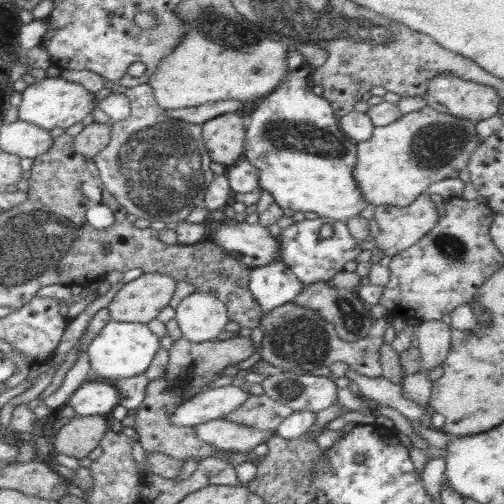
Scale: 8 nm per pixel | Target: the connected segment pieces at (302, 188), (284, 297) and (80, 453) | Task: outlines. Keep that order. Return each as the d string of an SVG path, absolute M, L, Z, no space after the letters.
M289 46L286 63L288 76L274 92L260 100L256 110L249 116L242 158L256 166L260 190L268 191L274 197L274 203L283 210L289 208L296 212L315 212L332 223L346 223L352 218L359 218L371 204L365 200L352 171L356 166L356 142L340 130L338 117L334 116L330 103L322 95L312 93L310 76L313 68L296 47Z
M281 261L253 268L249 275L249 289L260 305L261 312L293 302L304 284Z
M78 415L62 421L54 430L57 454L74 458L88 457L99 446L106 430L110 427L109 417L103 415Z

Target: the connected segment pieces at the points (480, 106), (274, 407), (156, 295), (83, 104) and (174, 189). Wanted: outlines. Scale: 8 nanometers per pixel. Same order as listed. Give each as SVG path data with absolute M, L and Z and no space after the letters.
M453 72L430 79L422 97L438 112L476 122L496 115L503 102L494 87L462 79Z
M248 395L248 399L225 416L228 422L242 424L254 430L276 430L278 425L295 410L269 396Z
M142 274L116 291L108 314L116 322L147 324L170 302L175 288L176 282L167 275Z
M62 76L45 77L40 82L34 82L21 93L22 101L18 106L18 119L30 122L44 130L53 128L70 128L77 122L82 122L88 114L98 108L98 100L94 93L78 83L64 79Z
M148 82L127 88L125 95L130 103L130 116L126 120L111 122L110 142L93 158L100 180L126 213L151 222L162 221L169 227L178 224L184 221L194 208L203 206L206 190L210 182L216 180L210 169L212 160L202 139L203 124L190 124L168 116L166 109L156 102L154 91Z

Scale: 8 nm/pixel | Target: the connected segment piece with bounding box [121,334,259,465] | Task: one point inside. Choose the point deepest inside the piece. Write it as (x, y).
(191, 367)

